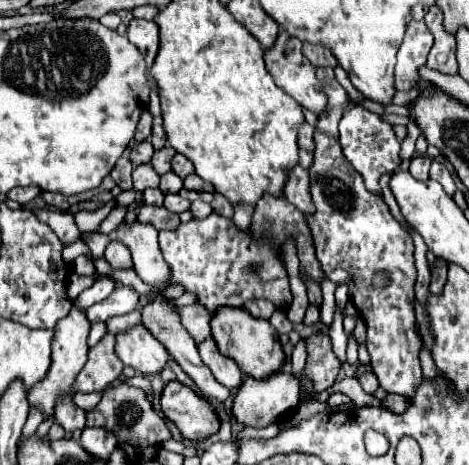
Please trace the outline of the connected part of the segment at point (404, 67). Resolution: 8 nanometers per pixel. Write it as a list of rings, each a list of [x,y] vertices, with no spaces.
[[[411,21],[409,31],[397,53],[395,65],[395,89],[411,91],[421,83],[419,67],[427,63],[429,49],[433,45],[433,35],[425,27],[425,21]]]

